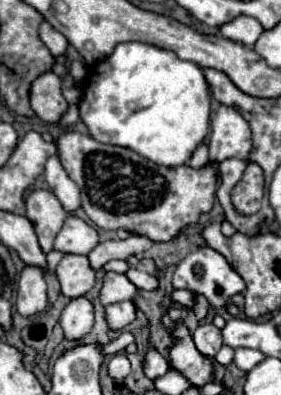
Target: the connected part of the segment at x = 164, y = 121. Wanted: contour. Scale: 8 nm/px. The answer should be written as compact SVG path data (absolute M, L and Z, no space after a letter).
M133 41L133 43L119 43L119 45L115 47L113 55L109 55L109 57L105 59L105 63L101 61L101 63L91 71L89 81L87 81L87 87L85 87L83 101L81 101L81 105L79 105L79 107L83 109L81 119L83 119L83 123L87 125L87 129L89 129L89 133L91 133L91 137L93 137L93 139L97 139L97 141L101 141L101 143L111 143L111 145L119 145L119 147L133 149L135 153L139 153L139 155L143 155L143 157L147 157L149 161L153 161L153 163L157 163L157 165L165 165L165 167L179 167L179 165L185 165L185 163L191 159L193 151L197 149L197 145L205 139L205 135L207 135L207 131L209 131L211 111L211 98L209 94L207 81L205 81L203 71L201 71L201 67L199 67L199 65L195 65L195 63L191 63L191 61L183 61L183 59L179 59L173 51L165 51L165 49L159 49L159 47L155 47L155 45L135 43L135 41Z

